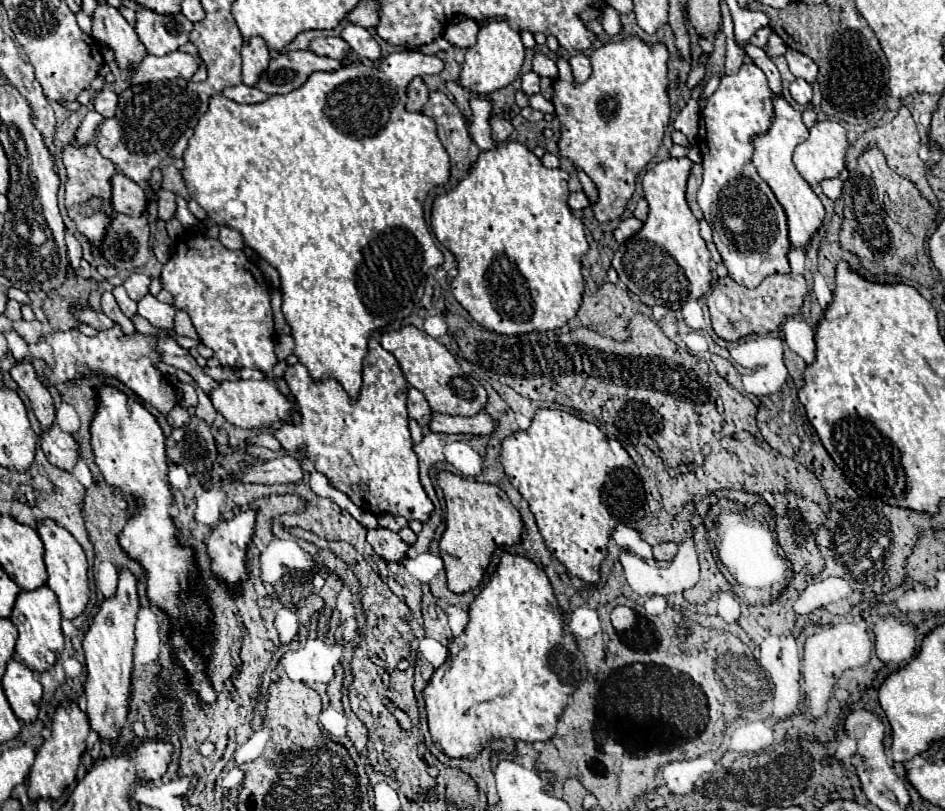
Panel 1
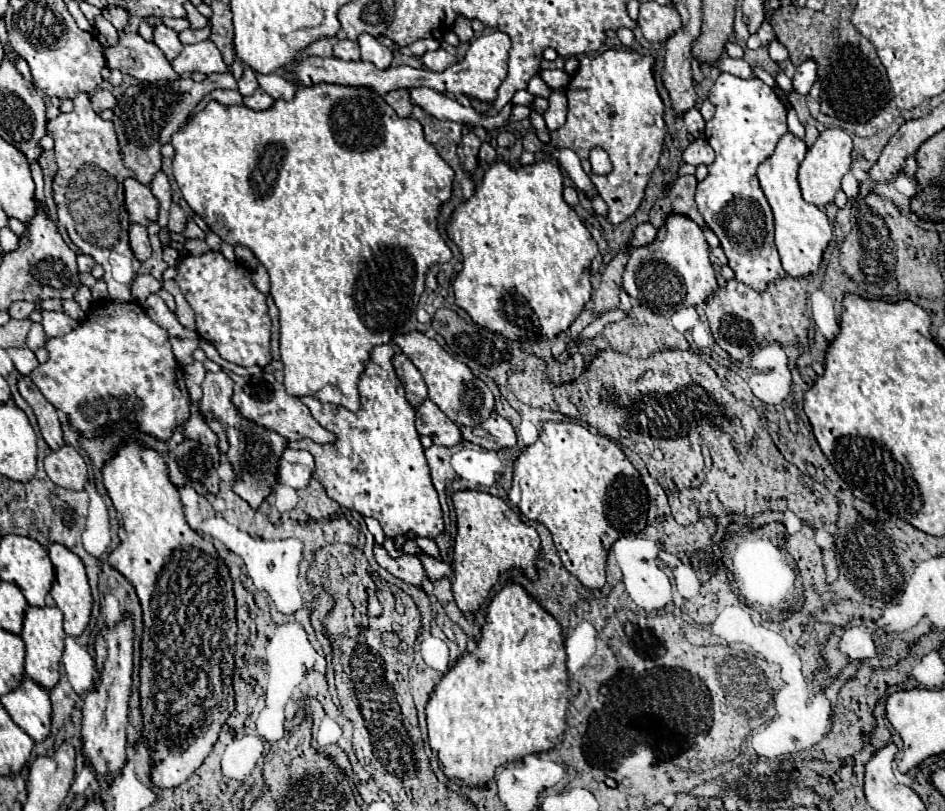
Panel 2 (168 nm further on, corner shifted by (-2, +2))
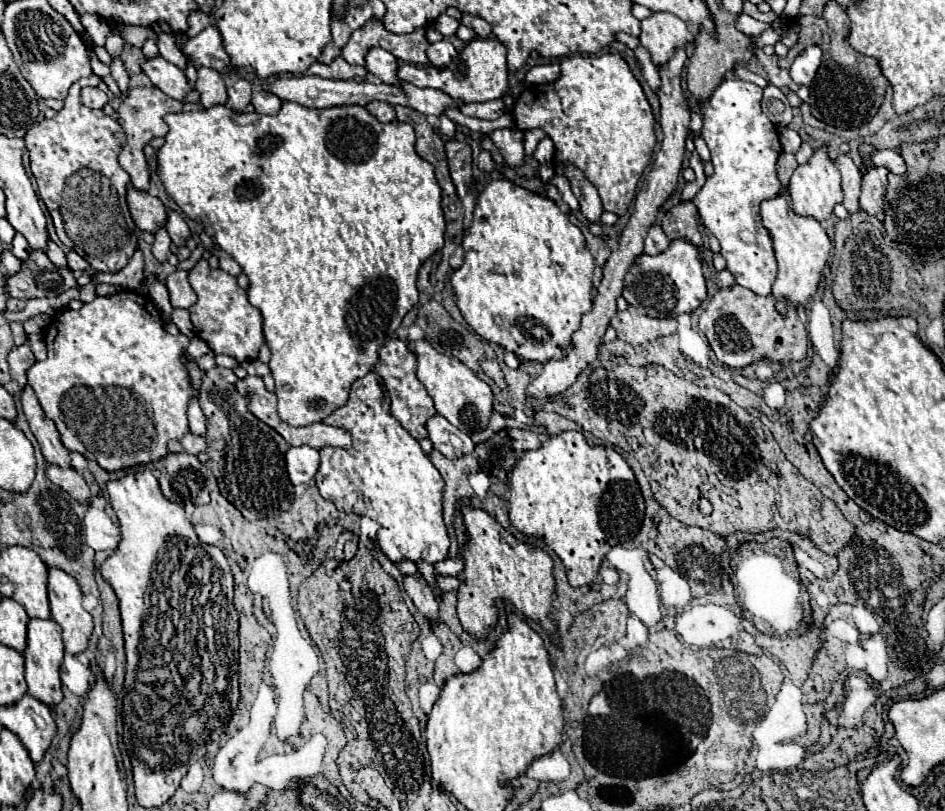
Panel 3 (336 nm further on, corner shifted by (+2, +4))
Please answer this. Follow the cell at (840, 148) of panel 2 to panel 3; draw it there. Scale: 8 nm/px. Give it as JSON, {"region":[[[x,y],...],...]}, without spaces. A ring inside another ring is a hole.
{"region":[[[820,148],[812,154],[810,162],[804,166],[798,166],[794,170],[794,174],[790,176],[788,182],[790,188],[790,198],[792,198],[792,208],[794,212],[798,212],[798,216],[810,216],[818,222],[826,222],[832,212],[834,206],[842,202],[842,188],[840,188],[840,172],[838,168],[832,164],[832,160],[826,154],[826,148]]]}

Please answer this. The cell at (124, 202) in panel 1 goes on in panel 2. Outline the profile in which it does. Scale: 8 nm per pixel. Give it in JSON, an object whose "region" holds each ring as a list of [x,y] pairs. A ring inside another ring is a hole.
{"region":[[[126,178],[124,196],[126,196],[126,210],[132,222],[148,226],[152,220],[158,218],[158,200],[154,198],[150,186],[140,184],[134,178]]]}

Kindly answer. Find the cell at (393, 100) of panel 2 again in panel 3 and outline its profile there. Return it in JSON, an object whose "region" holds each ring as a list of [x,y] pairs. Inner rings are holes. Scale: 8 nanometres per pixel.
{"region":[[[370,102],[366,104],[366,110],[376,118],[376,120],[382,120],[382,122],[394,122],[396,114],[394,114],[394,108],[386,102]]]}

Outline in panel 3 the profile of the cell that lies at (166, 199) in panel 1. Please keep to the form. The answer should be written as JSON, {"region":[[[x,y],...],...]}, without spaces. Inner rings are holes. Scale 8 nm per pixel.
{"region":[[[174,210],[168,212],[166,232],[168,232],[168,236],[170,236],[170,240],[172,240],[174,246],[184,246],[186,240],[190,238],[190,228],[188,228],[188,224],[186,224],[184,218],[182,218],[178,212],[174,212]]]}

